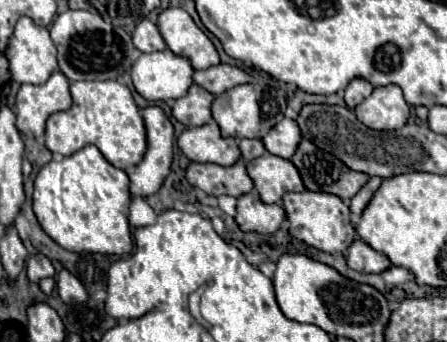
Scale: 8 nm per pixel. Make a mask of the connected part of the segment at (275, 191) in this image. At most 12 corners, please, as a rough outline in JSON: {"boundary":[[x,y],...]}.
{"boundary":[[265,154],[247,162],[261,202],[303,192],[291,160]]}

